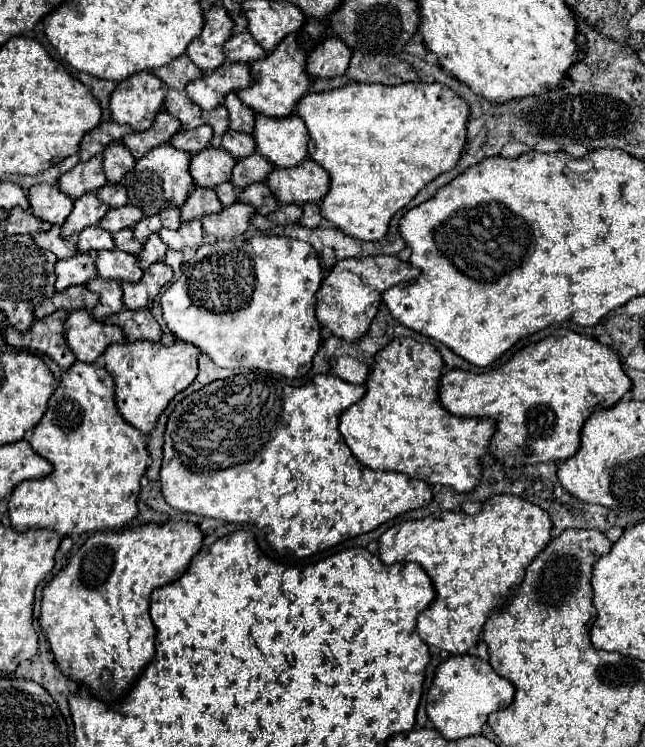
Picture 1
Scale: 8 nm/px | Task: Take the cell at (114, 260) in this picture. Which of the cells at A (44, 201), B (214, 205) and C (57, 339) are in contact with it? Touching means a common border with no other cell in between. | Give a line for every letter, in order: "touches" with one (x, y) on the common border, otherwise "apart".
A: apart
B: apart
C: apart

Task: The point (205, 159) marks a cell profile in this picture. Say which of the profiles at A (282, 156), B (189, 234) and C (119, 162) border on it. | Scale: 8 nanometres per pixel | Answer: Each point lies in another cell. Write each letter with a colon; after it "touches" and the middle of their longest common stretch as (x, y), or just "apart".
A: apart
B: apart
C: apart

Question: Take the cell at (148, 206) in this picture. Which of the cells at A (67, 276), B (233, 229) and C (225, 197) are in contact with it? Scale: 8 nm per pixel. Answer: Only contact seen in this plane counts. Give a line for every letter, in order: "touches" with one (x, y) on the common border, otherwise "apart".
A: apart
B: apart
C: apart

